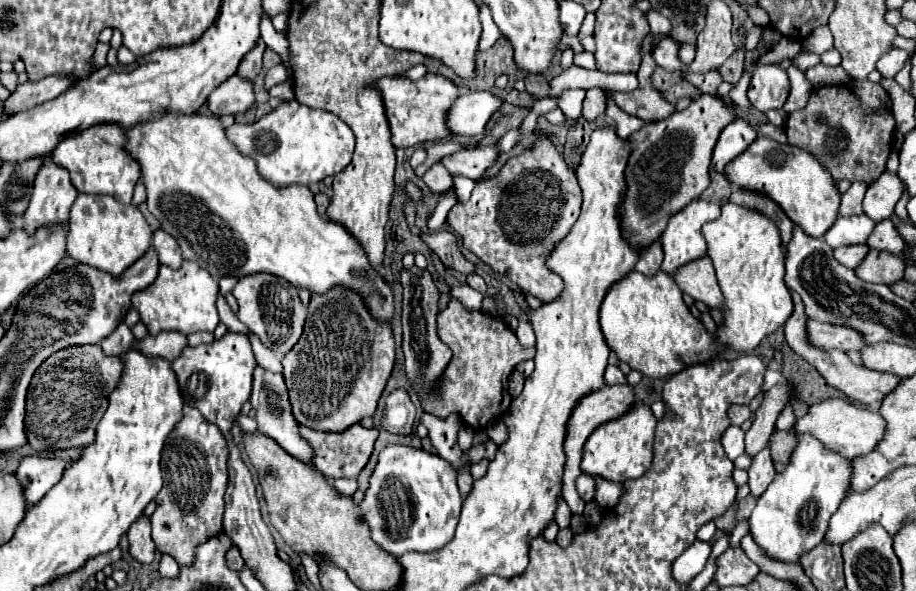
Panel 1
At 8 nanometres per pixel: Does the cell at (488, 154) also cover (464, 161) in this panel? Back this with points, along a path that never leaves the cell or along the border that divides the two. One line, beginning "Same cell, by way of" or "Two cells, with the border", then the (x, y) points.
Same cell, by way of (476, 157)

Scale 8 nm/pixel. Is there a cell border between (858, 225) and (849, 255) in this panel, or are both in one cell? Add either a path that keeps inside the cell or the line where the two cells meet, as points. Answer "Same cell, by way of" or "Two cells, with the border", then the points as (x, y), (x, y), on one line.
Two cells, with the border (834, 249), (856, 244), (866, 244)

